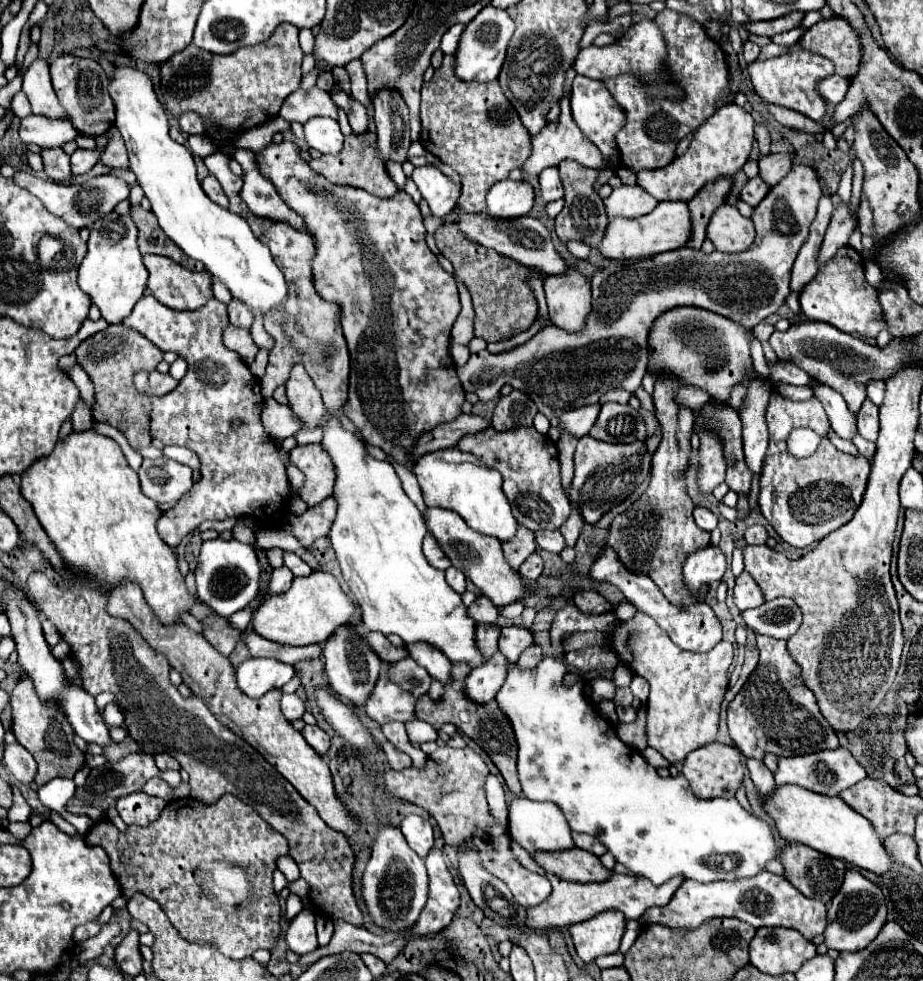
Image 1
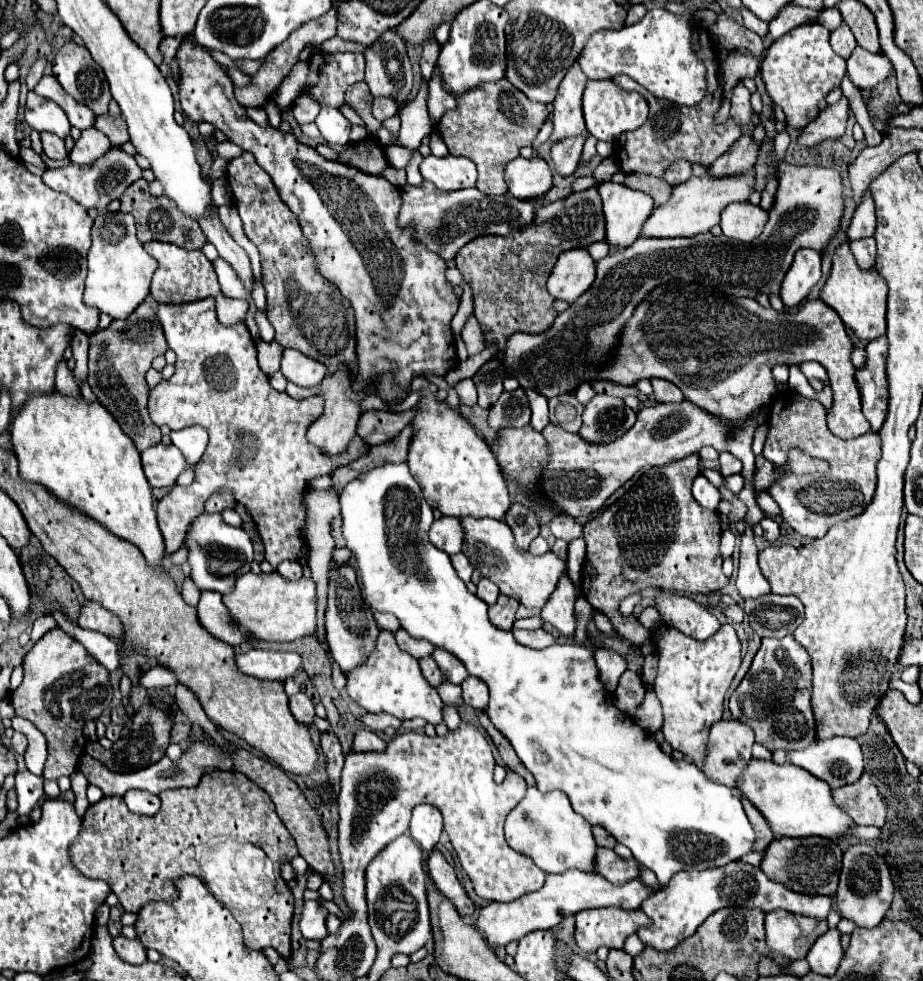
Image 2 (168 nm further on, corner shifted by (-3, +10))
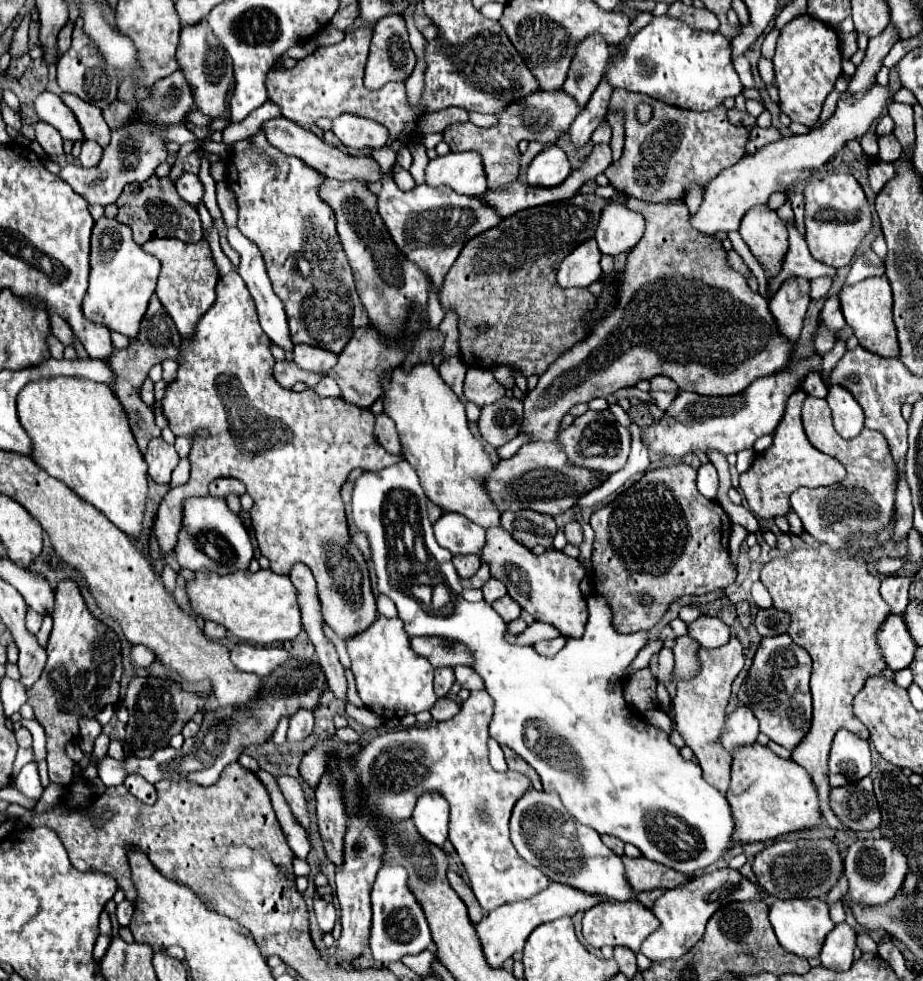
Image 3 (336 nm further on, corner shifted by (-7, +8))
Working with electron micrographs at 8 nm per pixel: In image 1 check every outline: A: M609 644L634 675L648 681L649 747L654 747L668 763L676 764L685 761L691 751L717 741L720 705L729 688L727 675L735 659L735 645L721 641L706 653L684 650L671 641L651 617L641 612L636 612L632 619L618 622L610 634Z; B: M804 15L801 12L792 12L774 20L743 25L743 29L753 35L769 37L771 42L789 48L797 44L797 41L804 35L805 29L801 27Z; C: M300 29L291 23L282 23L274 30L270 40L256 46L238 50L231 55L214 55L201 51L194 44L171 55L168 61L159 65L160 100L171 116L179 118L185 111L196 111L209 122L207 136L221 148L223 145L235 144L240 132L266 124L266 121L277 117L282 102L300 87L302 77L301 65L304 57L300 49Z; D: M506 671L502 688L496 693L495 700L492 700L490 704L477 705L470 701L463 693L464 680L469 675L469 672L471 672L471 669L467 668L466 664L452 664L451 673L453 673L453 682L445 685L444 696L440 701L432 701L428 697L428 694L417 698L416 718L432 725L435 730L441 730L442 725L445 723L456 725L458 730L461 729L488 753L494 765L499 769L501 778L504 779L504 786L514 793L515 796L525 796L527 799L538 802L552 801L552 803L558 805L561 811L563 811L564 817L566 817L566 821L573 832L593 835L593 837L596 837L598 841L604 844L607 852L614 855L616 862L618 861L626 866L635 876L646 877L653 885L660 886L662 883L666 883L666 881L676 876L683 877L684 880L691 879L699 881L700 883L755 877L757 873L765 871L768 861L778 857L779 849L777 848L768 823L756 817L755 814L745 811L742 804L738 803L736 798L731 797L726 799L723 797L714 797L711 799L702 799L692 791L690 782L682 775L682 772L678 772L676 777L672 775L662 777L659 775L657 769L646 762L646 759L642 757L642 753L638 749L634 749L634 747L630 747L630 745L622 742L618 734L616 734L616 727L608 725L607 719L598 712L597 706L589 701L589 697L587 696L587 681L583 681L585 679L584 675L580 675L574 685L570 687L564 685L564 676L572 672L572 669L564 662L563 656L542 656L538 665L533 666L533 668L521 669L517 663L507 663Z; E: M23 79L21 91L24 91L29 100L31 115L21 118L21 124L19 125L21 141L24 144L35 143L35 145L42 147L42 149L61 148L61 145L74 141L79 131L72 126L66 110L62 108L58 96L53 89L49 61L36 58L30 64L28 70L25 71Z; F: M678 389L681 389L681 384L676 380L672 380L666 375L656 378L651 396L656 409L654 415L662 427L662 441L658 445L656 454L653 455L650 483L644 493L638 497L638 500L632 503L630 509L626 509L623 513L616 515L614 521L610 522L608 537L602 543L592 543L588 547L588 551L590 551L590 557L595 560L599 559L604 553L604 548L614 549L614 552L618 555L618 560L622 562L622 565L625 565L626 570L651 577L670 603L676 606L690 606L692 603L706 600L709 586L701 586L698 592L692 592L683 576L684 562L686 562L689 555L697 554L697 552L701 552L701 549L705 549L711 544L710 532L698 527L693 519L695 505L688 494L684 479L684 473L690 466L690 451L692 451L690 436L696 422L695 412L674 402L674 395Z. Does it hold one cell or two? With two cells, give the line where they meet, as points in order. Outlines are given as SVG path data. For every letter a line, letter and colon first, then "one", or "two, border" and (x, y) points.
A: one
B: two, border (800, 26), (798, 25), (787, 31), (773, 34), (770, 37)
C: one
D: two, border (495, 700), (499, 711), (509, 723), (514, 736), (516, 771), (523, 795)
E: two, border (31, 114), (49, 116), (67, 118)
F: one

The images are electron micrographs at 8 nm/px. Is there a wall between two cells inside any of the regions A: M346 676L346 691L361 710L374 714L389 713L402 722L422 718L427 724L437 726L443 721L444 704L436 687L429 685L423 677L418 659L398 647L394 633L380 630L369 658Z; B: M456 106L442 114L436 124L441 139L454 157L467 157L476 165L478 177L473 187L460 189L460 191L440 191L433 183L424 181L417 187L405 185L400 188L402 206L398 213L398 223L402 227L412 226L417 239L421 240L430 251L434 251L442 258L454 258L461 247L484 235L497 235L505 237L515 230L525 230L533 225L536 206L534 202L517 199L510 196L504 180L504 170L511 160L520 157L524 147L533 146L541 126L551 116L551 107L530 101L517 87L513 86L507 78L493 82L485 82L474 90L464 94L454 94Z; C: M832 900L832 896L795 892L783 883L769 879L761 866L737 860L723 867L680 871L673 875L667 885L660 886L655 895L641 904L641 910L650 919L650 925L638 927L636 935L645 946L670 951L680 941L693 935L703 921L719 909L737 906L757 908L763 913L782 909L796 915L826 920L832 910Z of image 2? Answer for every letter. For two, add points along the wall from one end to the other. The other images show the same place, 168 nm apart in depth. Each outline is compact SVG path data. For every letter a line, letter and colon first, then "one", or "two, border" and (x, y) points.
A: one
B: two, border (473, 186), (486, 194), (503, 194), (508, 192)
C: one

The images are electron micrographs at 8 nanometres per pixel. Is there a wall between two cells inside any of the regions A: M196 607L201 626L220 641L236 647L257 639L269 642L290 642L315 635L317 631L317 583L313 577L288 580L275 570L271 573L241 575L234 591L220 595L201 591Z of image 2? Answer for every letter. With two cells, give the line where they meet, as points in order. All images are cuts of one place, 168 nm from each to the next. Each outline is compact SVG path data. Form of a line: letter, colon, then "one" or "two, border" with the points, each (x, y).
A: two, border (222, 596), (227, 612), (242, 630), (246, 630), (253, 637)

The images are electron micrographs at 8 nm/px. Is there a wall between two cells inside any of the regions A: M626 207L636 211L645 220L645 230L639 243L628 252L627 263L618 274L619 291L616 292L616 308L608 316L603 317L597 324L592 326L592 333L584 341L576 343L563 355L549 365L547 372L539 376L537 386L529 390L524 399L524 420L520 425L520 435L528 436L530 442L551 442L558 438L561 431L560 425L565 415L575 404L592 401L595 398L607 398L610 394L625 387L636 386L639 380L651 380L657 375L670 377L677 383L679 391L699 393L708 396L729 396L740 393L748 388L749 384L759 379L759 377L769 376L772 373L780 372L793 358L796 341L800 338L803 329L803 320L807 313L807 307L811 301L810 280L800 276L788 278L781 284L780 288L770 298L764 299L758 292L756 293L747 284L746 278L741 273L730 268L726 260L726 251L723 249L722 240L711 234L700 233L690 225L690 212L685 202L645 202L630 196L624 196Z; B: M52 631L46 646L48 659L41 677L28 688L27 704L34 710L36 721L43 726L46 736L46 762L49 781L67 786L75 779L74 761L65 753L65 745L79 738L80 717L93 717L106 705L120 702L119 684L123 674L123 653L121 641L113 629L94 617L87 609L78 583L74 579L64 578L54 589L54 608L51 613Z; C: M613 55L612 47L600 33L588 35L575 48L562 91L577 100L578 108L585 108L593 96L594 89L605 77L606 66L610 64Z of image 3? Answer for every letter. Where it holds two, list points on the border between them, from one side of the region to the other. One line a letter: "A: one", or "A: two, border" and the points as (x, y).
A: two, border (768, 300), (767, 307), (779, 333), (795, 344)
B: one
C: one

